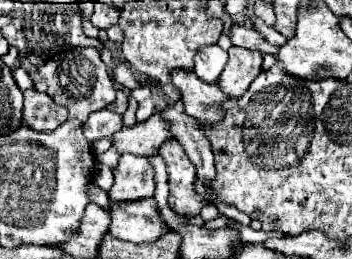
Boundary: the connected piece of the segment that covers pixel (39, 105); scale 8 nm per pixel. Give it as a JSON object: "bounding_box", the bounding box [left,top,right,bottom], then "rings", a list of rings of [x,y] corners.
{"bounding_box":[23,90,69,132],"rings":[[[37,90],[23,92],[23,124],[31,126],[37,132],[55,130],[67,120],[69,113],[66,108],[55,104],[47,94]]]}

